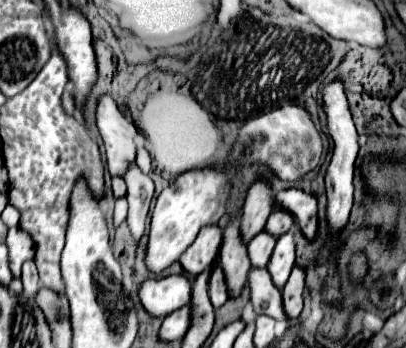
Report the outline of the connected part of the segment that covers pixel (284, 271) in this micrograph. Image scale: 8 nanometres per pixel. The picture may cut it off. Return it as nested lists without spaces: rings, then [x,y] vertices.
[[[287,232],[287,234],[279,236],[277,246],[273,250],[273,256],[267,264],[267,270],[269,270],[273,282],[277,284],[279,290],[285,286],[293,266],[295,266],[295,238],[291,232]]]

